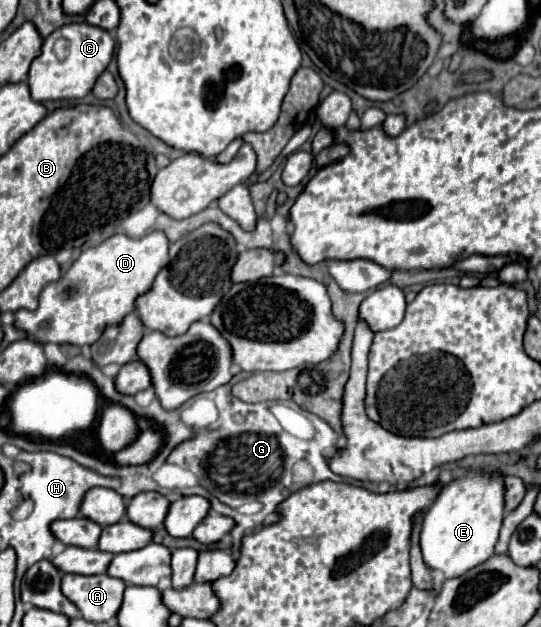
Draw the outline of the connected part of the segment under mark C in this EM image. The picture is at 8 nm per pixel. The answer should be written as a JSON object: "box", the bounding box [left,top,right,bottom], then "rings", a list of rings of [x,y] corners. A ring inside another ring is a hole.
{"box":[29,24,115,102],"rings":[[[67,24],[65,28],[59,28],[53,32],[53,36],[47,36],[41,46],[41,54],[33,58],[31,68],[29,68],[29,90],[31,98],[37,102],[47,102],[47,100],[79,100],[85,94],[91,92],[97,76],[107,68],[111,56],[113,56],[115,42],[109,36],[109,32],[89,26],[89,24]],[[61,38],[69,42],[69,54],[61,62],[55,58],[51,46],[53,40]]]}

